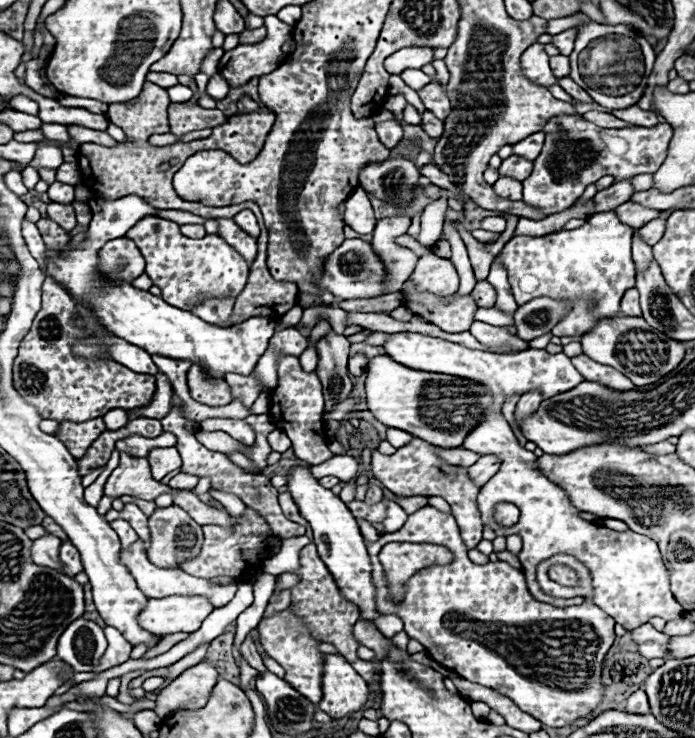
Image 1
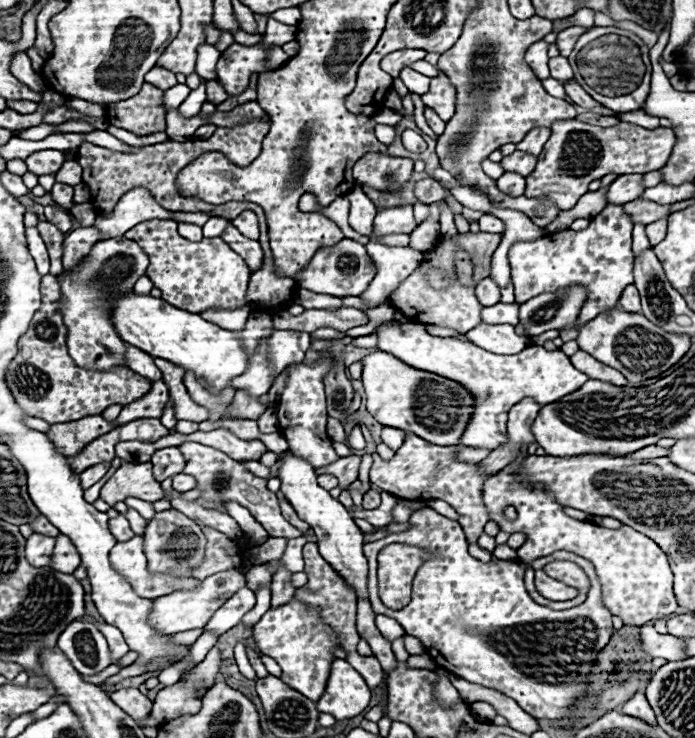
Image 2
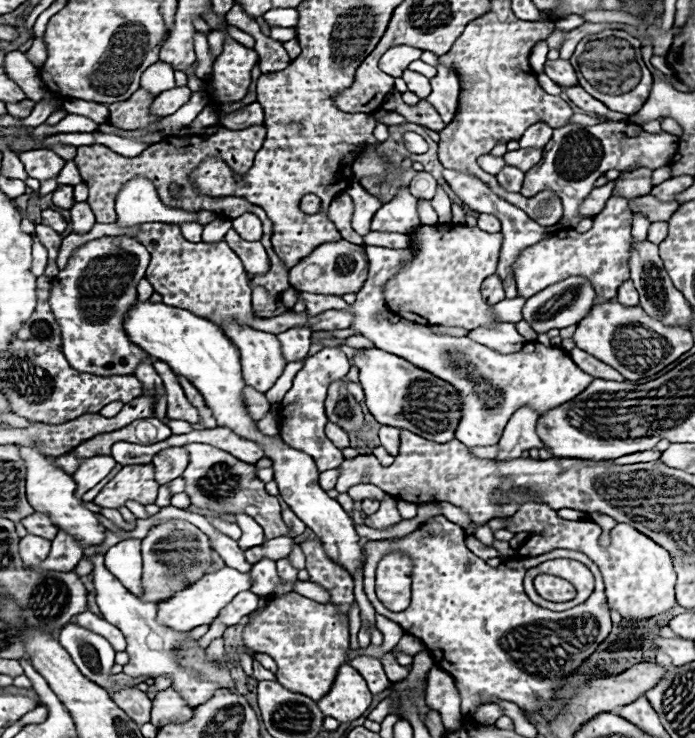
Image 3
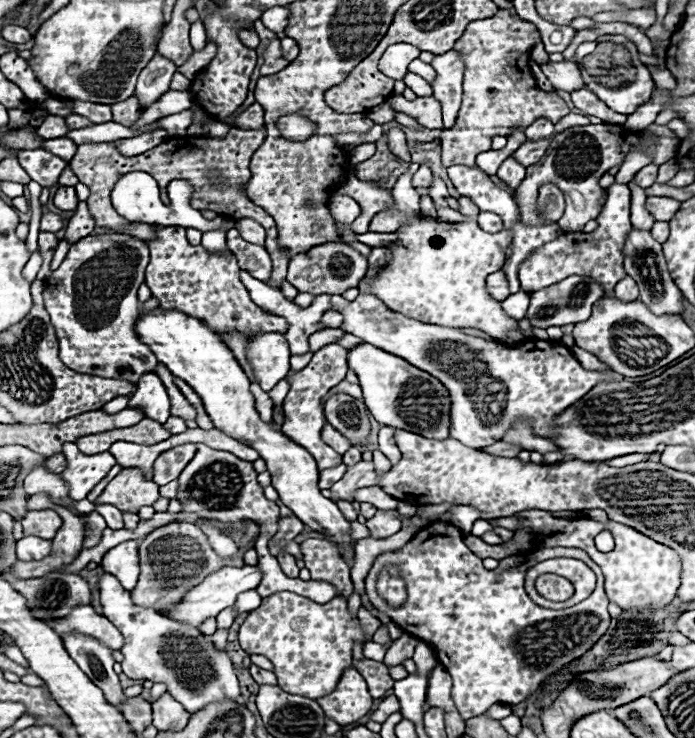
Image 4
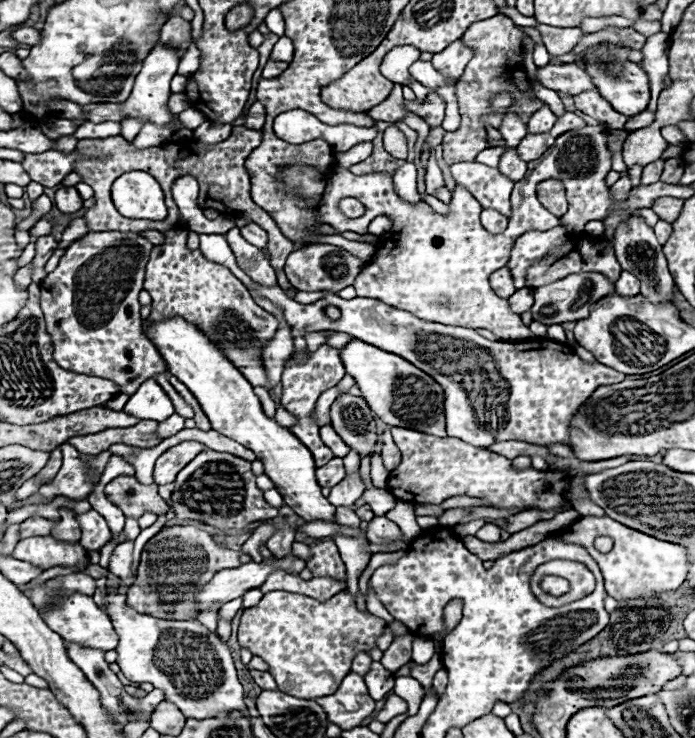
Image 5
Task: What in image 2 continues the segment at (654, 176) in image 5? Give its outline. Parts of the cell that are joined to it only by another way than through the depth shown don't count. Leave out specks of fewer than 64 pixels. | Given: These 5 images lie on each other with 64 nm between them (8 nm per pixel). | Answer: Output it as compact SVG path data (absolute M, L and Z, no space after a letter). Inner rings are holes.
M640 174L618 176L606 192L606 202L608 204L626 204L630 200L636 200L642 192L644 192L644 188L642 188L642 176Z

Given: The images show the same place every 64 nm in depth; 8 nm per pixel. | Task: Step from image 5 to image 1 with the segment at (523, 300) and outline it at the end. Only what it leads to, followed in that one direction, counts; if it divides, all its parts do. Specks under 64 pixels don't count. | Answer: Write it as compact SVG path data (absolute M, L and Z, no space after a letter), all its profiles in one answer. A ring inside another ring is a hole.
M495 306L492 308L478 308L475 320L482 321L493 326L507 326L514 324L513 315L506 314L498 310Z

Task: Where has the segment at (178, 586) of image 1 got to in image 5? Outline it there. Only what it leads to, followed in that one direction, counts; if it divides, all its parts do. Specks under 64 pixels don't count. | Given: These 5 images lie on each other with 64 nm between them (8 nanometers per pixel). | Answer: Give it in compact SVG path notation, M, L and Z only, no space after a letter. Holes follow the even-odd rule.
M122 542L114 549L108 571L118 576L126 587L134 583L134 574L132 574L132 548L134 542Z

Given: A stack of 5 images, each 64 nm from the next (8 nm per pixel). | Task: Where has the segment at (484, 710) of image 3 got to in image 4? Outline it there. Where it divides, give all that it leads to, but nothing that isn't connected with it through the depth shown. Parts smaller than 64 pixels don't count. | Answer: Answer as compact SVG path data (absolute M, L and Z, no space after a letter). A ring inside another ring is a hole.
M494 704L494 706L490 706L486 710L486 716L490 716L492 720L502 720L502 718L506 718L510 714L512 714L512 710L510 710L508 704Z

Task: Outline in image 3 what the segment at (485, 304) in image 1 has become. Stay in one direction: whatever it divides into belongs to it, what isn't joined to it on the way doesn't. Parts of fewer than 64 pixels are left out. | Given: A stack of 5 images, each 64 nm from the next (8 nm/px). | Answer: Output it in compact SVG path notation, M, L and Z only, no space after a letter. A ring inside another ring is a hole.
M496 274L488 276L488 278L482 282L480 292L482 292L482 298L484 298L488 304L496 304L496 302L504 300L504 288L502 288L502 280L500 280Z

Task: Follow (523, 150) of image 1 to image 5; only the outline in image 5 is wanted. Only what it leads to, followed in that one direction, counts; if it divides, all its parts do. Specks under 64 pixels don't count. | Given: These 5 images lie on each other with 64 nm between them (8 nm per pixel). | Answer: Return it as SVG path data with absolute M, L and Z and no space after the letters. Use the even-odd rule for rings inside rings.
M544 106L530 118L528 132L550 132L554 122L556 122L556 116L552 114L552 110L548 106Z

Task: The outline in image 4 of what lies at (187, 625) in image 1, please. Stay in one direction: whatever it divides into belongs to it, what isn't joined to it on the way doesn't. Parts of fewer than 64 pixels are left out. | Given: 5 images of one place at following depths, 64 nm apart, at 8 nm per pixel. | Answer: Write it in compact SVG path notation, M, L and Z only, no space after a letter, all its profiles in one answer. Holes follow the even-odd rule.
M226 566L220 568L218 572L212 572L210 576L206 576L206 580L198 586L194 586L178 604L174 604L174 608L170 608L170 612L166 612L166 618L172 618L176 622L182 624L190 624L190 626L200 626L206 618L214 618L220 610L224 610L226 606L232 606L236 600L236 594L252 590L260 584L260 570L258 566L242 566L242 568L234 568L234 566Z

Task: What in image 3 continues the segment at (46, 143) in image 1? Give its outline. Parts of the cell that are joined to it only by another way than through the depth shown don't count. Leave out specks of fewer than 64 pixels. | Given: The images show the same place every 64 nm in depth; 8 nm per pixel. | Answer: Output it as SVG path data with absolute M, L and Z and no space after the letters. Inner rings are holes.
M28 150L24 154L20 154L20 160L24 162L24 167L28 176L38 178L38 180L46 180L46 178L56 178L58 172L64 168L66 160L62 156L58 156L52 150Z

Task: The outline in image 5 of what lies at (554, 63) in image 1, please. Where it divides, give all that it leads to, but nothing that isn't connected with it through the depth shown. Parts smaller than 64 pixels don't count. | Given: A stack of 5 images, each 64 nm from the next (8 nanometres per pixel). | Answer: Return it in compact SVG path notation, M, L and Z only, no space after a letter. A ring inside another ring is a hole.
M574 62L572 64L548 64L544 68L538 68L540 82L556 92L566 92L566 94L580 94L584 90L592 90L590 76L578 68Z

